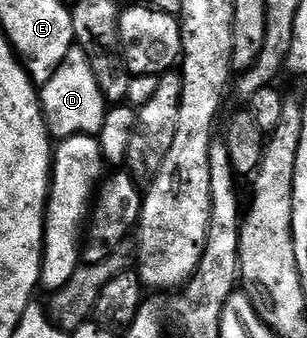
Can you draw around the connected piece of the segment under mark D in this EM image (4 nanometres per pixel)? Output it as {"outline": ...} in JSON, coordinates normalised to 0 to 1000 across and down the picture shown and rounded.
{"outline":[[[248,139],[221,151],[215,183],[189,201],[182,222],[169,222],[169,234],[134,254],[130,296],[150,385],[163,391],[166,408],[313,399],[326,376],[339,376],[352,302],[326,269],[326,246],[313,246],[313,222],[300,222],[287,163]]]}

